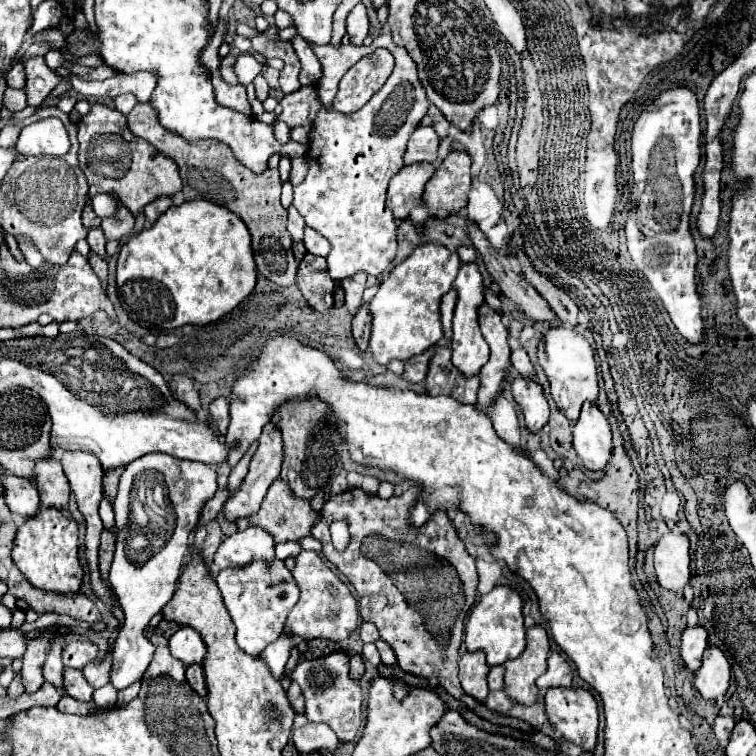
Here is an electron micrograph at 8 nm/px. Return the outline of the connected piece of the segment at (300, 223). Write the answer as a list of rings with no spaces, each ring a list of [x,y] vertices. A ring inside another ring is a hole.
[[[290,205],[290,207],[288,207],[288,231],[290,231],[290,235],[292,235],[294,241],[302,241],[304,227],[306,227],[306,223],[304,223],[302,215]]]

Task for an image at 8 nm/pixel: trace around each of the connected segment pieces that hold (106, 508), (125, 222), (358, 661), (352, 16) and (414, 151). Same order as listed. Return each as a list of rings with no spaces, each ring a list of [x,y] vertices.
[[[103,494],[102,501],[100,502],[99,514],[105,529],[111,530],[114,526],[114,512],[107,497]]]
[[[112,193],[110,197],[118,203],[118,207],[116,207],[114,215],[102,219],[102,231],[104,231],[106,239],[122,239],[124,235],[128,235],[134,229],[134,215],[130,213],[128,207],[122,205],[118,195]]]
[[[360,655],[350,657],[350,679],[358,681],[364,675],[364,659]]]
[[[358,3],[346,19],[346,31],[352,39],[354,45],[362,45],[364,37],[368,35],[368,15],[366,15],[366,7],[362,3]]]
[[[418,127],[408,141],[404,163],[406,165],[420,161],[434,163],[438,157],[438,147],[440,147],[440,137],[436,135],[434,127]]]

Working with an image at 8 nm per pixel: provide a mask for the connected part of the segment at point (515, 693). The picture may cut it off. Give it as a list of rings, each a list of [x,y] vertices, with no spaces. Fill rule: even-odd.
[[[540,625],[526,629],[526,649],[516,659],[504,663],[504,691],[520,705],[532,705],[538,699],[536,679],[546,671],[546,659],[550,653],[550,639]]]

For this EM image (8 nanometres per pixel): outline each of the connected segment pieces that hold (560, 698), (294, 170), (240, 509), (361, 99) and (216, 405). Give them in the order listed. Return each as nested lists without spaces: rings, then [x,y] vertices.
[[[548,689],[546,715],[550,723],[574,745],[594,751],[598,733],[596,699],[586,689]]]
[[[304,157],[293,158],[291,160],[291,171],[289,179],[294,186],[299,185],[305,179],[308,171],[307,159]]]
[[[266,423],[266,427],[262,429],[262,437],[258,439],[258,447],[252,455],[250,461],[250,471],[244,477],[242,485],[236,489],[236,493],[232,493],[224,505],[224,515],[228,521],[234,519],[242,519],[242,517],[250,517],[252,513],[256,513],[262,505],[262,499],[268,491],[268,487],[274,483],[274,479],[280,477],[280,465],[282,465],[282,437],[280,437],[280,429],[276,423]]]
[[[376,49],[372,55],[362,57],[341,79],[336,101],[334,101],[336,109],[339,112],[352,113],[358,111],[360,107],[364,107],[370,101],[370,97],[382,89],[382,85],[390,77],[392,69],[394,69],[394,57],[386,49]]]
[[[218,397],[216,401],[210,403],[210,417],[218,429],[218,433],[224,437],[226,435],[226,427],[228,427],[228,421],[230,421],[230,415],[228,415],[228,401],[224,397]]]

